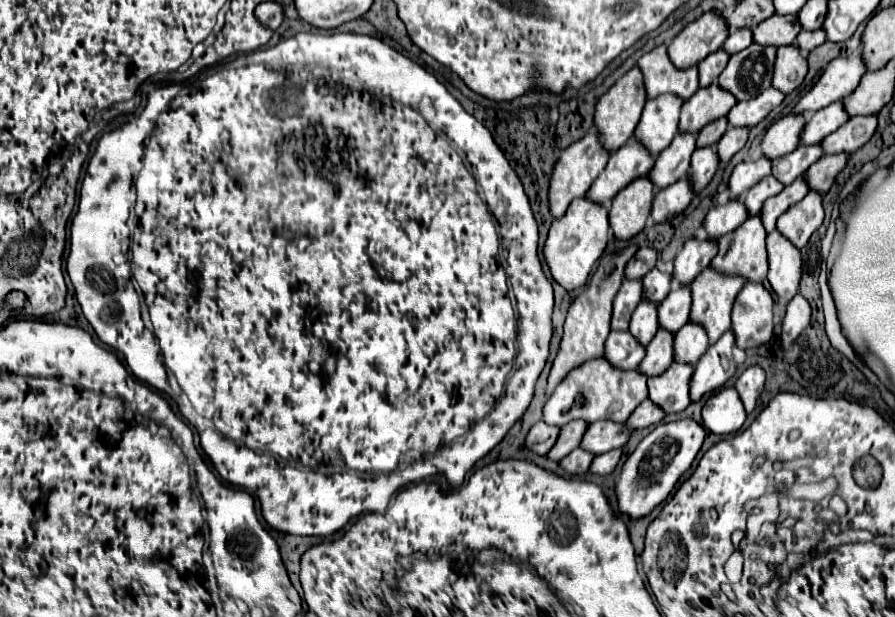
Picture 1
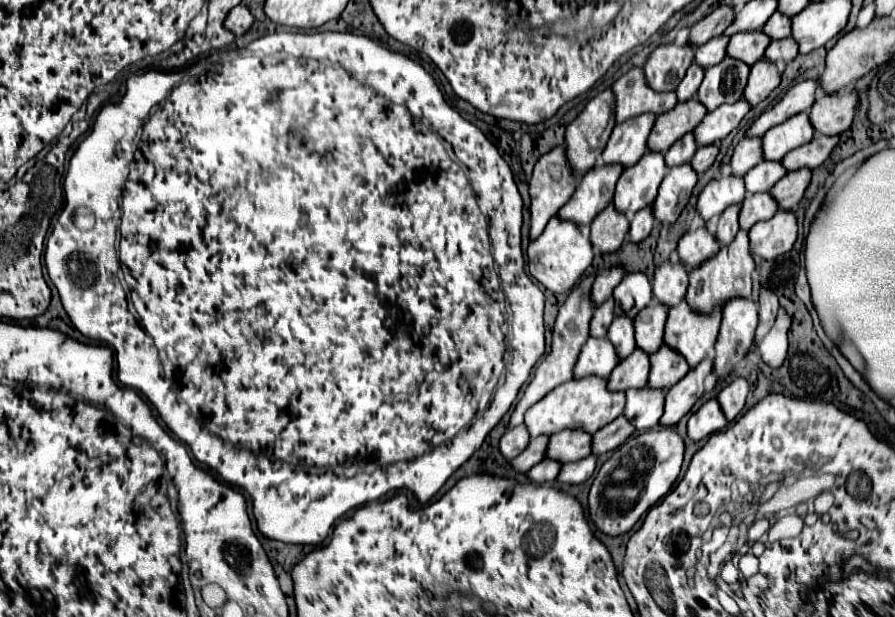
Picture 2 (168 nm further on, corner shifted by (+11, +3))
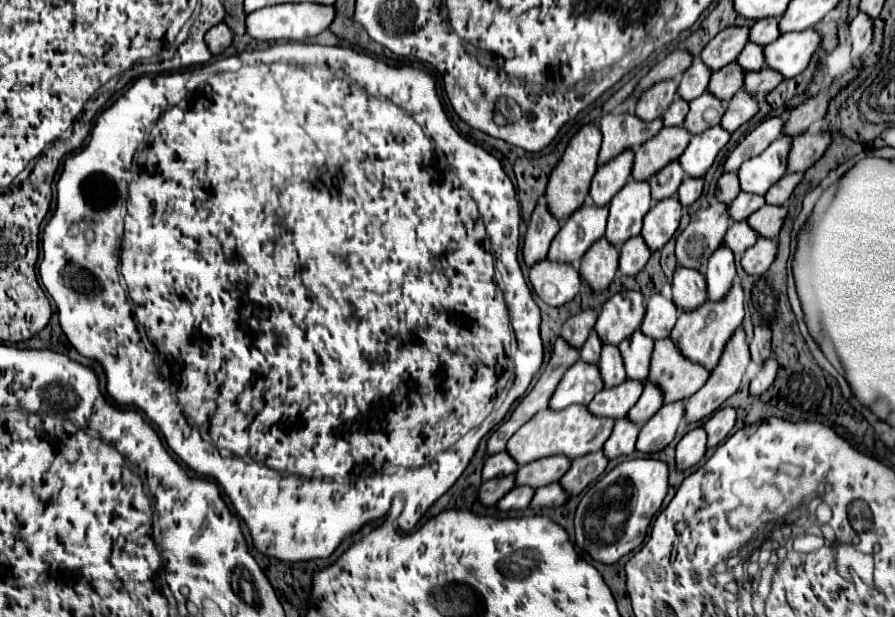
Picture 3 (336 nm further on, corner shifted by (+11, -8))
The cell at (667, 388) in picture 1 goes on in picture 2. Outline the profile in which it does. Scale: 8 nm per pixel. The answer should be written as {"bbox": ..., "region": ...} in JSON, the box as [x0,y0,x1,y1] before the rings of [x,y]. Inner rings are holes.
{"bbox":[625,387,667,433],"region":[[[643,387],[641,391],[627,391],[627,405],[625,405],[625,419],[635,427],[635,433],[643,433],[655,429],[659,425],[659,417],[663,411],[667,391],[649,391]]]}

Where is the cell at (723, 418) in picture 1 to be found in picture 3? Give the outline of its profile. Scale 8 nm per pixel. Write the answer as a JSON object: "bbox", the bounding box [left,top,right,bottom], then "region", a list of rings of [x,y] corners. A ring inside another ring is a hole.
{"bbox":[677,428,707,470],"region":[[[693,428],[677,444],[677,466],[681,470],[695,466],[707,452],[707,434],[705,428]]]}

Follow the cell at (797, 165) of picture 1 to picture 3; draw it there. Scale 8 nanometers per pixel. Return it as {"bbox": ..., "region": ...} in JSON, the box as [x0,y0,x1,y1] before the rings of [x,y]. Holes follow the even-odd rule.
{"bbox":[729,192,765,222],"region":[[[741,192],[731,202],[731,208],[729,208],[731,222],[739,222],[739,220],[749,218],[749,214],[753,214],[755,210],[759,210],[761,206],[765,206],[765,198],[761,194],[745,194],[745,192]]]}

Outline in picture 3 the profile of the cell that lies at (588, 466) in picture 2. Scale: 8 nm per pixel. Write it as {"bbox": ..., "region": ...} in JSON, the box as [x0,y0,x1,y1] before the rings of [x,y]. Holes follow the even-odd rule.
{"bbox":[531,482,569,508],"region":[[[553,482],[549,486],[541,486],[541,490],[535,492],[531,508],[539,508],[539,506],[563,506],[567,500],[569,500],[569,494],[565,494],[565,490],[561,490],[559,482]]]}

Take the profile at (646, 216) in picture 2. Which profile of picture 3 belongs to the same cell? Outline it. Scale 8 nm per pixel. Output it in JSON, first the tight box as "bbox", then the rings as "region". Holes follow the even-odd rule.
{"bbox":[619,238,651,276],"region":[[[629,238],[629,242],[625,242],[621,246],[621,258],[619,258],[619,268],[623,274],[631,276],[631,274],[637,274],[649,260],[651,252],[649,248],[645,246],[645,240],[643,238]]]}

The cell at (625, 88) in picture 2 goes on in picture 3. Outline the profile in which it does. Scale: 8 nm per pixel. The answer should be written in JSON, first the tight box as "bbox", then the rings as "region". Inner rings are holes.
{"bbox":[599,110,661,164],"region":[[[621,110],[615,114],[605,114],[601,118],[603,144],[599,152],[599,164],[615,158],[627,148],[637,148],[661,130],[661,118],[655,122],[641,122],[633,112]]]}

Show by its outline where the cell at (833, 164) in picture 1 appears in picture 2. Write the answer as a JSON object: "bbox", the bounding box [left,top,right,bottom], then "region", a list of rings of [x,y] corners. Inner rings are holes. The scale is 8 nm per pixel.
{"bbox":[769,171,811,211],"region":[[[795,171],[795,175],[785,175],[783,179],[779,179],[779,183],[769,193],[777,201],[781,211],[793,211],[799,205],[809,181],[811,171]]]}

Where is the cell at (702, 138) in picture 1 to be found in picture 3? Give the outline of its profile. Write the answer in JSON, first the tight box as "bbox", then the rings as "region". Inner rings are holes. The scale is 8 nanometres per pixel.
{"bbox":[649,160,683,200],"region":[[[679,160],[669,162],[669,166],[665,166],[657,174],[653,174],[653,178],[649,178],[653,200],[663,200],[663,198],[675,196],[681,180],[683,180],[683,170],[681,170]]]}

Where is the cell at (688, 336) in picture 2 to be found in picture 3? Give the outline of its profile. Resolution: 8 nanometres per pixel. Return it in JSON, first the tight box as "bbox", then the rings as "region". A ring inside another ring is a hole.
{"bbox":[647,336,709,404],"region":[[[669,336],[655,342],[647,380],[657,382],[663,388],[665,404],[693,396],[707,378],[709,372],[701,370],[701,366],[693,366],[693,362],[689,362],[689,358],[685,358],[681,350],[669,342]]]}

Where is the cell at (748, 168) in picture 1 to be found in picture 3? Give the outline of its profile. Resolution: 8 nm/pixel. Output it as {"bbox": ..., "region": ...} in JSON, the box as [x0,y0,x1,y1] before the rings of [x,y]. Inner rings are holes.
{"bbox":[677,202,729,270],"region":[[[713,202],[691,216],[687,230],[677,238],[677,264],[705,270],[707,258],[721,244],[725,230],[729,230],[729,204]]]}

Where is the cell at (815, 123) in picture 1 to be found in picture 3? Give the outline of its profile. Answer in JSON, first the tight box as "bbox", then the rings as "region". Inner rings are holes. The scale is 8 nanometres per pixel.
{"bbox":[739,134,791,194],"region":[[[783,134],[765,152],[747,160],[739,168],[741,190],[751,194],[765,194],[787,172],[785,158],[789,158],[789,146],[791,138]]]}

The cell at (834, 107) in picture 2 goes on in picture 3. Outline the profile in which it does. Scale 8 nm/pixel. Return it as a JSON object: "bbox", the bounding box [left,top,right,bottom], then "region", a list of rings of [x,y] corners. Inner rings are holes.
{"bbox":[789,130,833,172],"region":[[[819,130],[815,134],[811,132],[797,134],[793,138],[793,146],[789,152],[789,170],[795,170],[795,172],[809,170],[825,154],[831,142],[833,138],[827,130]]]}

